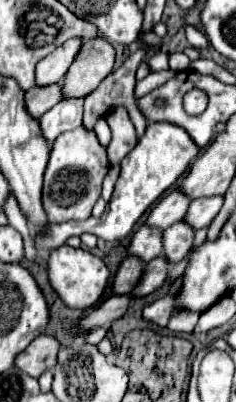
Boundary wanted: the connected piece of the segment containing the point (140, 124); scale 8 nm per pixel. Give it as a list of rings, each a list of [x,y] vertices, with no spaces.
[[[143,43],[141,49],[137,49],[131,57],[125,59],[125,63],[109,73],[101,85],[85,97],[85,113],[83,113],[83,125],[87,129],[93,129],[99,115],[107,113],[115,105],[127,107],[129,116],[134,124],[137,138],[139,139],[147,127],[147,121],[137,107],[137,99],[133,95],[135,89],[135,71],[141,61],[147,57],[147,45]]]

